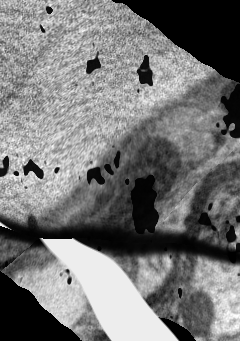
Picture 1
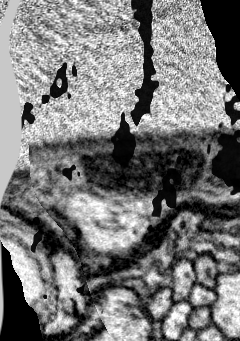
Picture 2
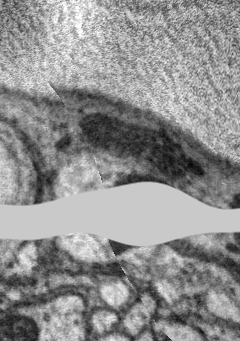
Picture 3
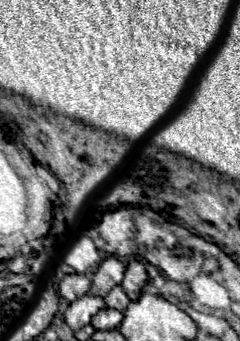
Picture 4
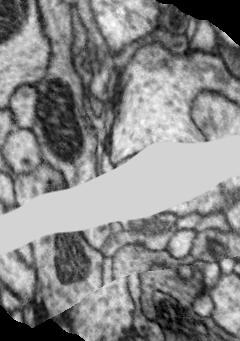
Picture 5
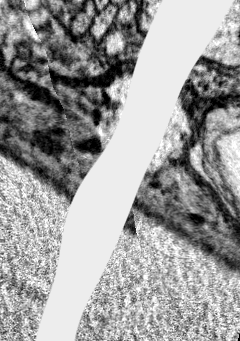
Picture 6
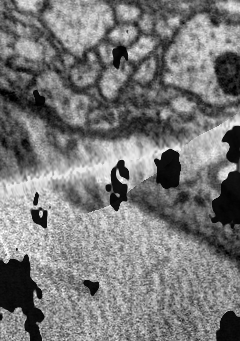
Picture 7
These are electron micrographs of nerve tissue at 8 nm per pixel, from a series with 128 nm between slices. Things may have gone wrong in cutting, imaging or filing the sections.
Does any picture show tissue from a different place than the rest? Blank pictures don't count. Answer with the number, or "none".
5

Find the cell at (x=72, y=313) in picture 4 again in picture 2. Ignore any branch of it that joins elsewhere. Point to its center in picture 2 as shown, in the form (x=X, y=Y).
(x=175, y=325)

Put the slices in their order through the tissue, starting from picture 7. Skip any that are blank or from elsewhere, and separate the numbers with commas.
7, 6, 4, 3, 2, 1

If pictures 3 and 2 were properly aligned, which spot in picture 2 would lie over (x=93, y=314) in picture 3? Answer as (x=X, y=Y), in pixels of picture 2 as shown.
(x=147, y=298)

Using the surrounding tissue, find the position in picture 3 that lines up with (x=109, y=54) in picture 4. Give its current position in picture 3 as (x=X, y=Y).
(x=78, y=21)

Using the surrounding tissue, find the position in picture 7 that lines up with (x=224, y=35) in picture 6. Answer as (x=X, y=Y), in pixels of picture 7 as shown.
(x=199, y=66)

